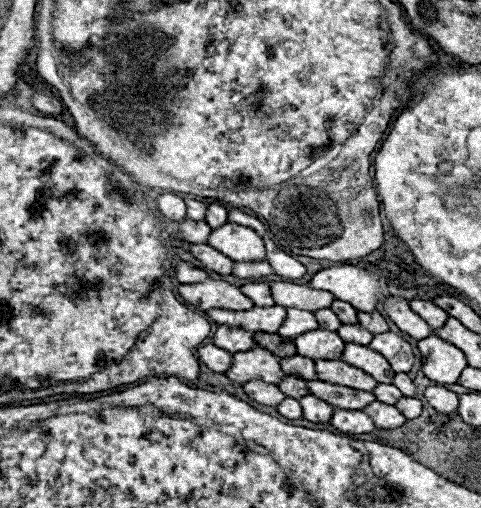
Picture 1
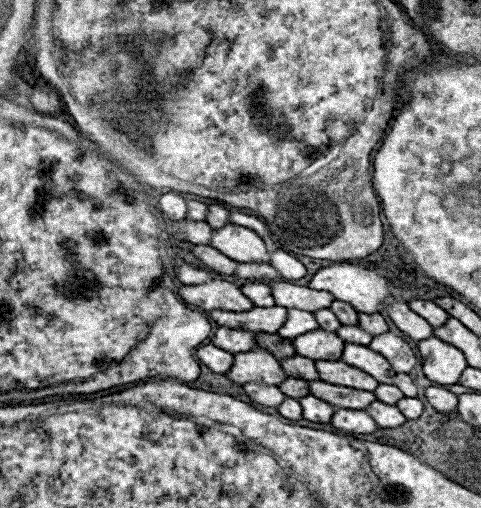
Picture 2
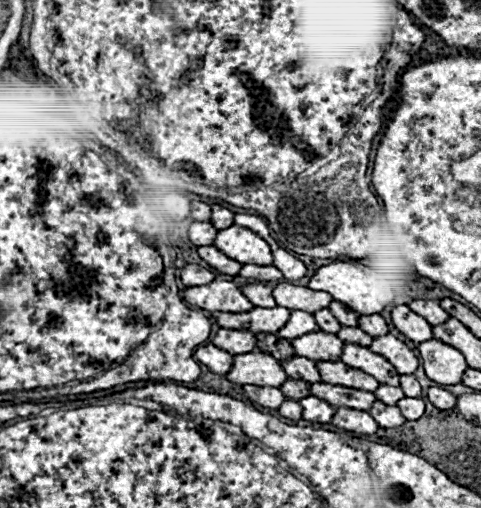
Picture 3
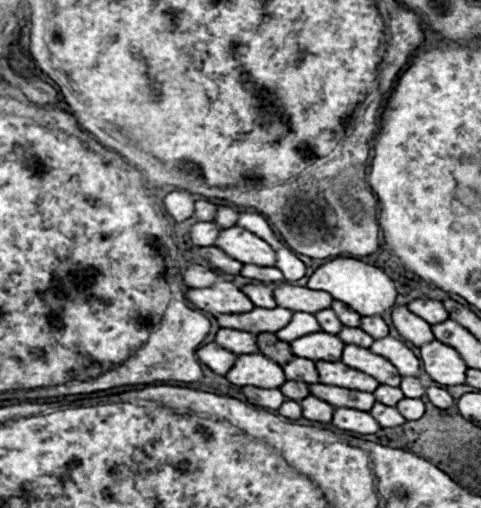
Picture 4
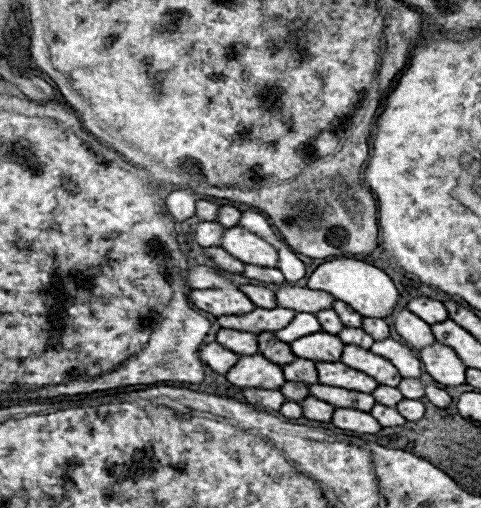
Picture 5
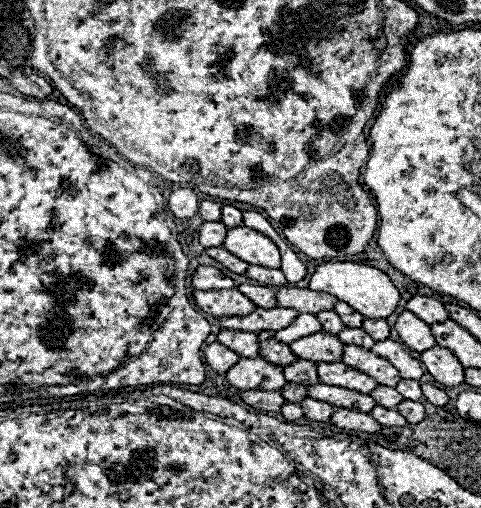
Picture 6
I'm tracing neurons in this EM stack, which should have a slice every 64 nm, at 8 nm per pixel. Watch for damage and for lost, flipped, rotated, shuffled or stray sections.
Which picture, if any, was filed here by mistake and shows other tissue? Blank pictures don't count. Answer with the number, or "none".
none

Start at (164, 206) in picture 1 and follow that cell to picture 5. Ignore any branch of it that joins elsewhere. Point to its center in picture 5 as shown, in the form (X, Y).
(182, 205)

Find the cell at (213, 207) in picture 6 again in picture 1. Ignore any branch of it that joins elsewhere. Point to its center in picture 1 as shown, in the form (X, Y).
(195, 210)

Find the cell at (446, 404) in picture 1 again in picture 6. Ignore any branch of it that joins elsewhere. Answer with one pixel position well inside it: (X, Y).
(435, 396)

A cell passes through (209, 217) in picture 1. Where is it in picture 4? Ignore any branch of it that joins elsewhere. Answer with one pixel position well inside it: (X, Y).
(226, 217)

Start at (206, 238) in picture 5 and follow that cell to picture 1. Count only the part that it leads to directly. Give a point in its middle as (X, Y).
(195, 232)

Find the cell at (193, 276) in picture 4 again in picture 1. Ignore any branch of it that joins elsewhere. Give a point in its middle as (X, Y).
(186, 274)

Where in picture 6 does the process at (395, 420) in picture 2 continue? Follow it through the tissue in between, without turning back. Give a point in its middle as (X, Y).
(389, 418)

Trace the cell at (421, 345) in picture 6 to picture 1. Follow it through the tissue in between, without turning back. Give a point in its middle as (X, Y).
(400, 312)

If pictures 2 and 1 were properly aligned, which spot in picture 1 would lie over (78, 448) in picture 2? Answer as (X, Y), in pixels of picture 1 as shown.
(78, 448)

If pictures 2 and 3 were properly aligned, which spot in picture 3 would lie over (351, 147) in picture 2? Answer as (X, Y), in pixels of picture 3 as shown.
(351, 147)

